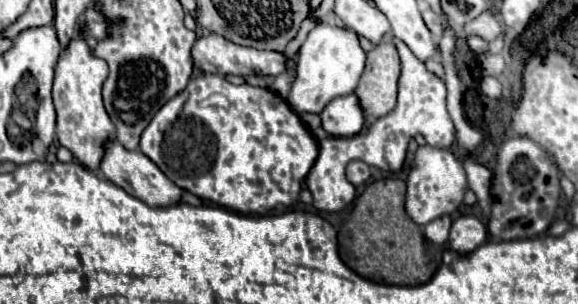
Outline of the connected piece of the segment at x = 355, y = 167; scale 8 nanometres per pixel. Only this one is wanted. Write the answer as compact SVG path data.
M349 161L345 167L345 175L353 185L361 185L371 177L371 169L363 161Z

